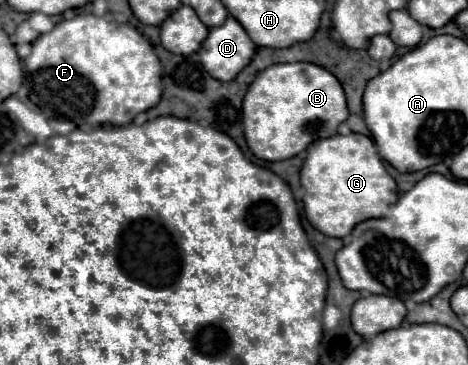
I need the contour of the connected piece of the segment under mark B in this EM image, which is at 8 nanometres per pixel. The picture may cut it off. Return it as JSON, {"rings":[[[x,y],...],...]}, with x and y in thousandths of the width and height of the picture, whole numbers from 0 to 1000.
{"rings":[[[596,173],[562,189],[541,216],[519,271],[524,381],[541,425],[562,441],[605,441],[605,436],[630,430],[635,419],[652,414],[665,386],[716,370],[724,337],[733,337],[741,321],[746,321],[746,304],[741,304],[729,227],[699,189],[669,173]]]}

